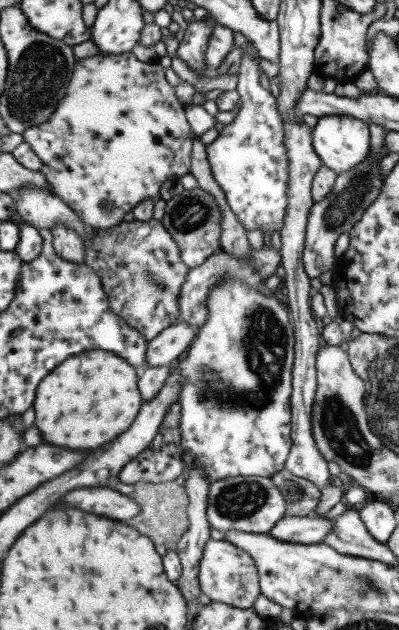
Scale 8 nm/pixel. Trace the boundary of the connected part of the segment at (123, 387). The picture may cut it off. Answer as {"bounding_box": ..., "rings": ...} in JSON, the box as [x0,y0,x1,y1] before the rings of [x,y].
{"bounding_box":[35,350,143,450],"rings":[[[91,350],[86,353],[76,354],[68,358],[60,370],[54,369],[40,383],[40,394],[37,393],[35,405],[35,425],[39,433],[44,434],[44,440],[54,446],[64,446],[70,450],[92,450],[100,448],[106,442],[118,438],[118,434],[126,432],[136,416],[140,414],[143,406],[143,394],[138,388],[138,376],[135,366],[130,366],[124,358],[116,356],[109,350]]]}

